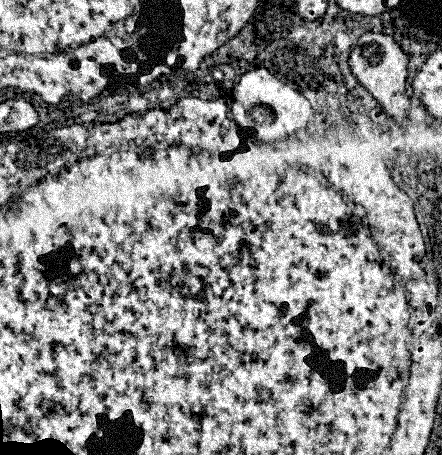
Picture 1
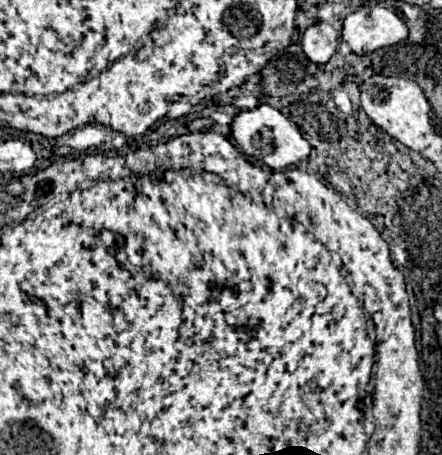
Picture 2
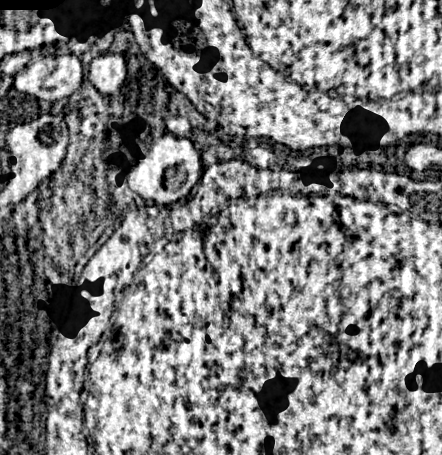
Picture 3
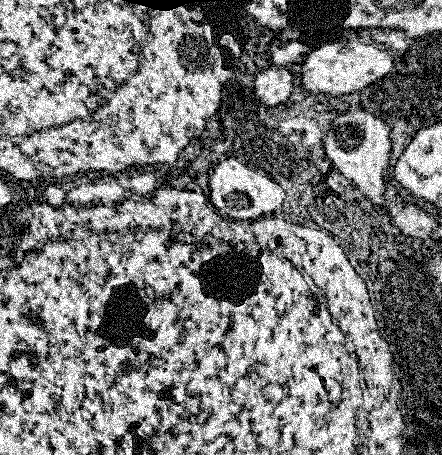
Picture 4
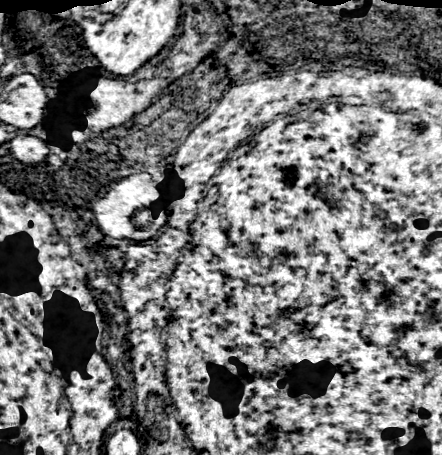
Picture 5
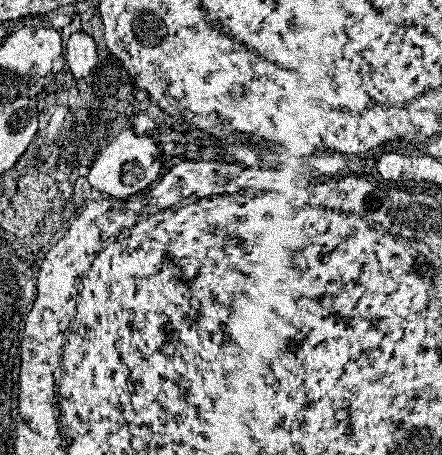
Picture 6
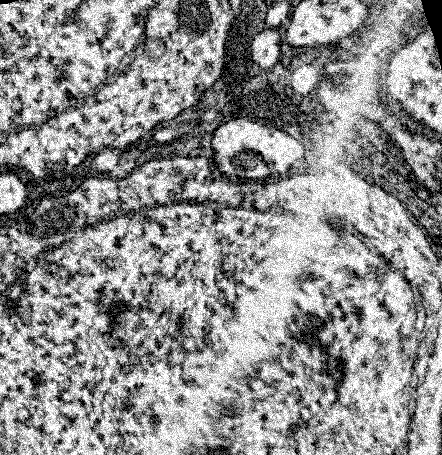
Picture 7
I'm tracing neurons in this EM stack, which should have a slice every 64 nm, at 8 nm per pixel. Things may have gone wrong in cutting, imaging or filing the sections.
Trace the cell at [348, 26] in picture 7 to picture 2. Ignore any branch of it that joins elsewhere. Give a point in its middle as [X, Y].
[370, 30]

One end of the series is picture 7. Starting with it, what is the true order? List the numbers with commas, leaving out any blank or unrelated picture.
7, 5, 1, 4, 3, 6, 2

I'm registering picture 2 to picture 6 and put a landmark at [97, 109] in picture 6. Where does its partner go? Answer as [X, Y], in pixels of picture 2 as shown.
[299, 92]

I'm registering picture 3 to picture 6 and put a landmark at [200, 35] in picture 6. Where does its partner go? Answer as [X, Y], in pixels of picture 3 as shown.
[239, 55]

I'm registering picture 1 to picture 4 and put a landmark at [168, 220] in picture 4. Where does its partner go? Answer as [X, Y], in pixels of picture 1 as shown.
[188, 134]

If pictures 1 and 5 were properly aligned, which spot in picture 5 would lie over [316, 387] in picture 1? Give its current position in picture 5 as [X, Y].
[404, 203]

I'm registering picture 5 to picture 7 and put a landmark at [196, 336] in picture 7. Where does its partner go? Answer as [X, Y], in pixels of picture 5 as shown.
[294, 301]

